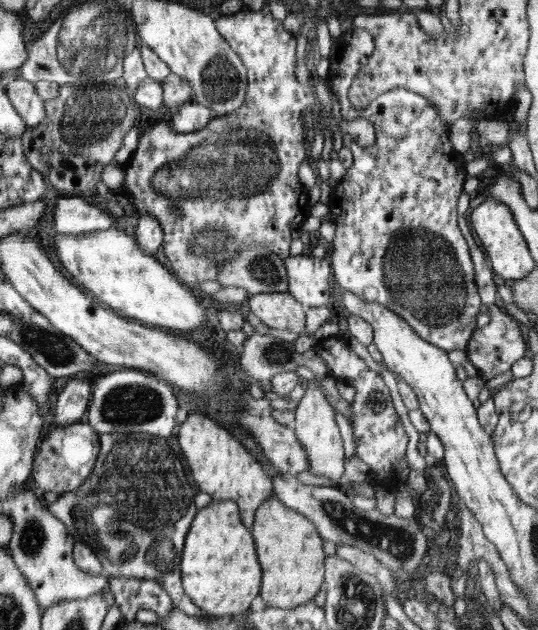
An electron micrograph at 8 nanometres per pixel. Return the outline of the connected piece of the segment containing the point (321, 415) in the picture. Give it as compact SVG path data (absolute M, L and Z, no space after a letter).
M316 378L308 382L307 389L295 410L295 419L291 426L294 427L297 437L305 447L305 452L308 453L311 463L308 471L315 476L329 480L330 486L338 487L338 483L342 481L342 475L344 475L344 455L346 453L342 447L342 437L338 431L334 409L330 407Z

